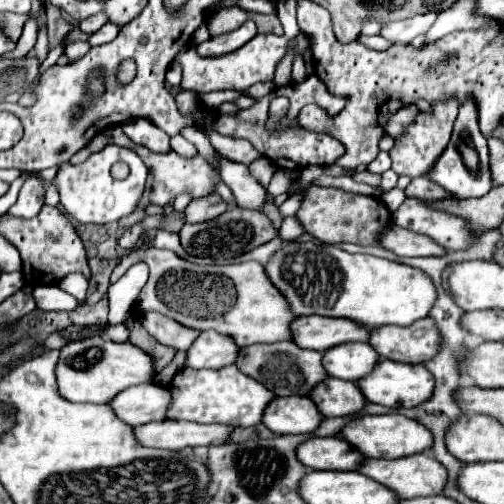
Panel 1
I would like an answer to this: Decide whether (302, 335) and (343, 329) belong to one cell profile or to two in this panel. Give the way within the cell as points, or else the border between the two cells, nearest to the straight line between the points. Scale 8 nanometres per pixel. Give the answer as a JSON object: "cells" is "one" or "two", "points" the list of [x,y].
{"cells":"one","points":[[334,339]]}

